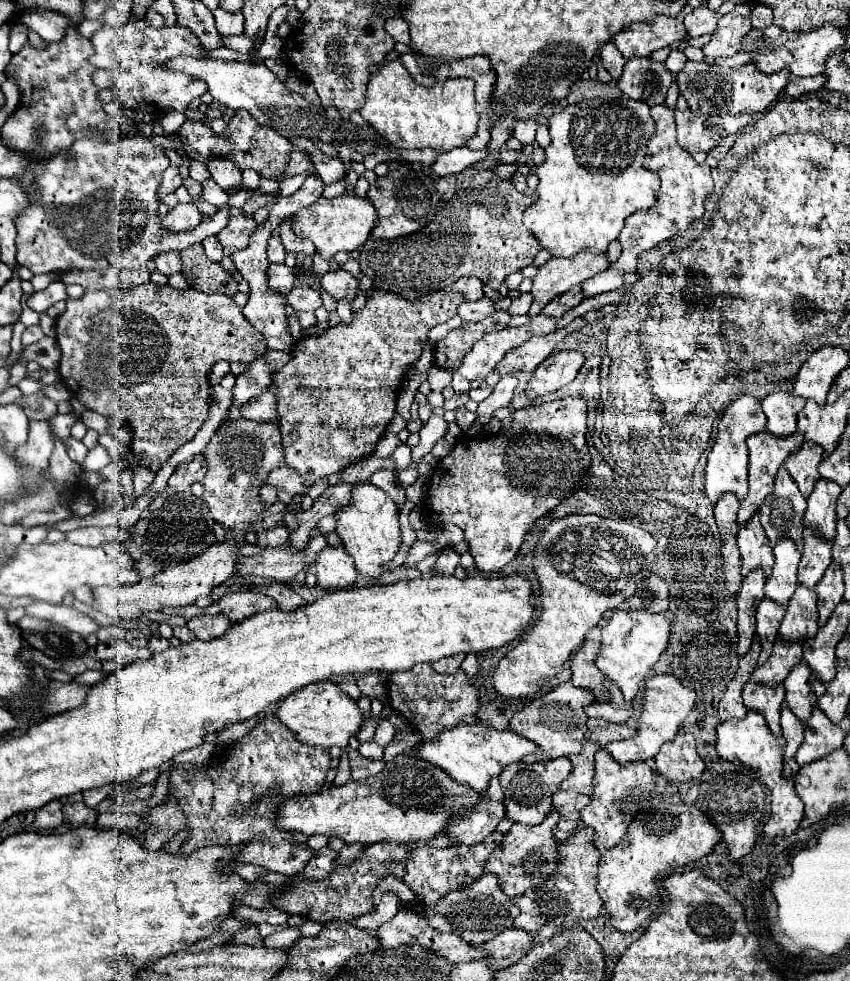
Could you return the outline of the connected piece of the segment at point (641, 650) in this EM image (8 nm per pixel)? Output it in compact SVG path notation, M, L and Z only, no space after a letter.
M617 611L603 627L597 667L621 687L623 697L627 701L633 701L643 689L647 671L659 661L659 657L667 649L669 637L671 637L671 621L663 613L655 615L649 611Z

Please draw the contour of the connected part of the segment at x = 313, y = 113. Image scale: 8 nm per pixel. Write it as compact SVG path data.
M175 57L169 61L169 67L175 71L183 71L187 75L199 77L207 83L209 93L219 103L227 105L233 111L245 109L251 113L251 117L265 127L271 127L279 135L291 139L291 137L305 137L313 143L323 145L349 145L353 151L365 155L379 149L391 149L391 143L387 143L383 137L377 135L373 127L367 123L363 127L353 125L351 119L343 119L335 107L315 107L311 105L303 95L289 91L273 71L265 67L265 63L251 63L251 61L223 61L223 59L195 59L195 57Z

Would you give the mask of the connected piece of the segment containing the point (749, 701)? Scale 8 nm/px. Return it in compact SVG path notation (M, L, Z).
M745 683L743 687L743 701L745 707L749 709L757 709L759 713L763 713L763 717L767 719L769 729L775 735L781 735L781 725L779 725L779 711L785 699L785 691L783 691L783 683L779 683L779 687L763 687L763 683Z

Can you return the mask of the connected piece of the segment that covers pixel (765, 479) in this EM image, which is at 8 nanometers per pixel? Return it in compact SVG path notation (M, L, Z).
M769 431L755 433L747 439L747 447L749 447L749 493L741 501L739 515L737 515L739 523L745 523L761 507L763 499L773 491L773 481L775 481L777 469L783 465L787 455L791 455L793 451L797 451L801 447L801 443L803 443L803 435L799 435L799 431L795 431L795 435L787 435L787 439L775 439L775 435L771 435Z

